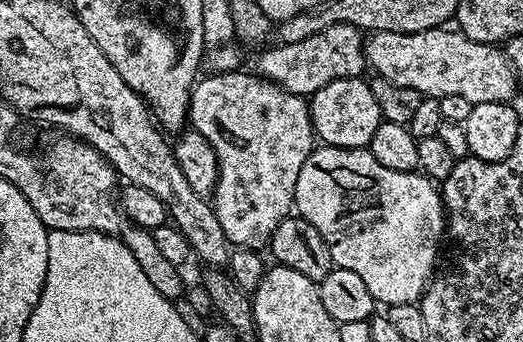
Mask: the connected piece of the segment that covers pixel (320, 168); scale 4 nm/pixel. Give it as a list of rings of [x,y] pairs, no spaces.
[[[322,144],[311,152],[306,166],[300,168],[294,189],[294,204],[300,217],[308,220],[308,224],[324,236],[324,244],[328,244],[335,267],[356,272],[356,276],[364,280],[368,292],[372,292],[375,303],[388,307],[421,299],[435,273],[434,257],[438,254],[438,241],[444,238],[447,229],[439,187],[425,174],[392,172],[392,168],[384,168],[384,164],[380,164],[366,148]]]

